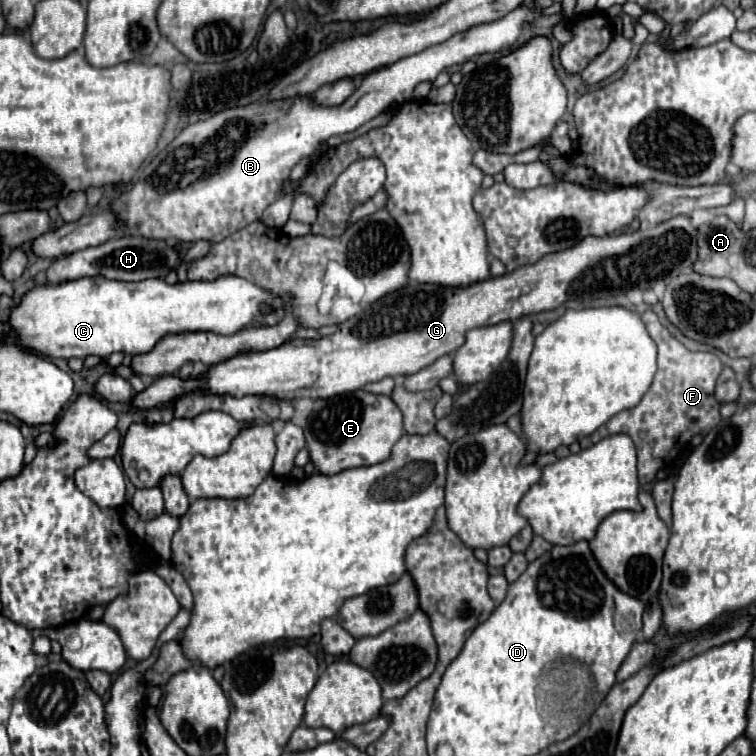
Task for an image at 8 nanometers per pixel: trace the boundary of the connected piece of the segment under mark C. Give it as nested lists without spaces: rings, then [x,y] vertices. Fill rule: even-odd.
[[[101,276],[79,278],[61,284],[43,284],[29,290],[17,308],[11,312],[11,326],[17,332],[21,344],[39,354],[51,358],[85,358],[95,354],[107,358],[113,352],[123,354],[145,354],[167,334],[181,332],[215,332],[215,334],[237,334],[245,328],[275,326],[285,318],[285,302],[281,296],[241,278],[241,276],[219,276],[217,280],[187,280],[167,284],[165,278],[149,278],[141,282],[107,280]]]

